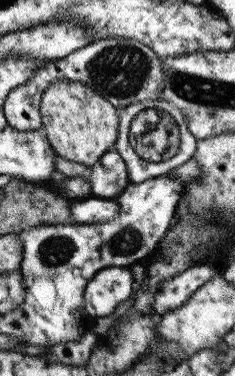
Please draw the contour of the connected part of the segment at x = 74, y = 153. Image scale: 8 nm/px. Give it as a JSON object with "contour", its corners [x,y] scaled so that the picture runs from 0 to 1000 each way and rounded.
{"contour":[[[238,210],[209,221],[170,258],[162,293],[204,383],[268,426],[379,447],[434,407],[481,396],[502,335],[498,287],[345,218]]]}

